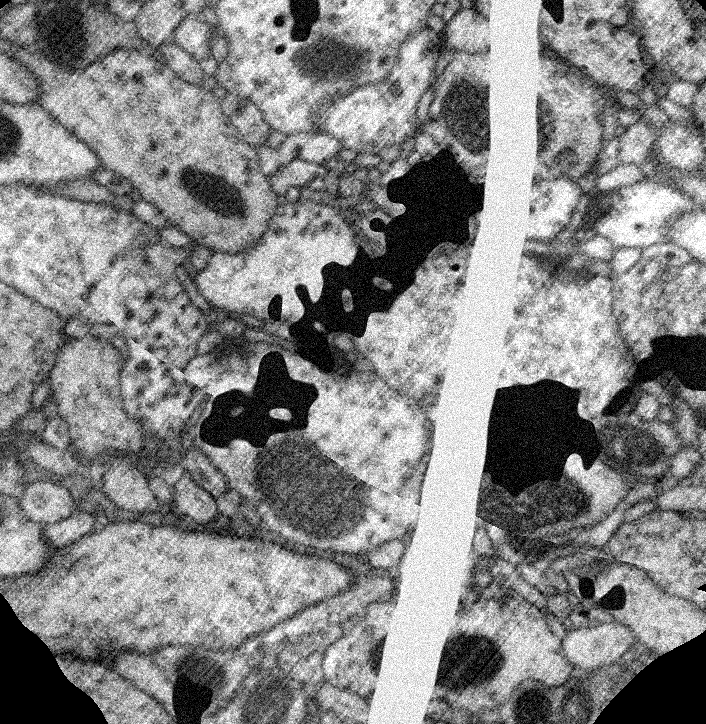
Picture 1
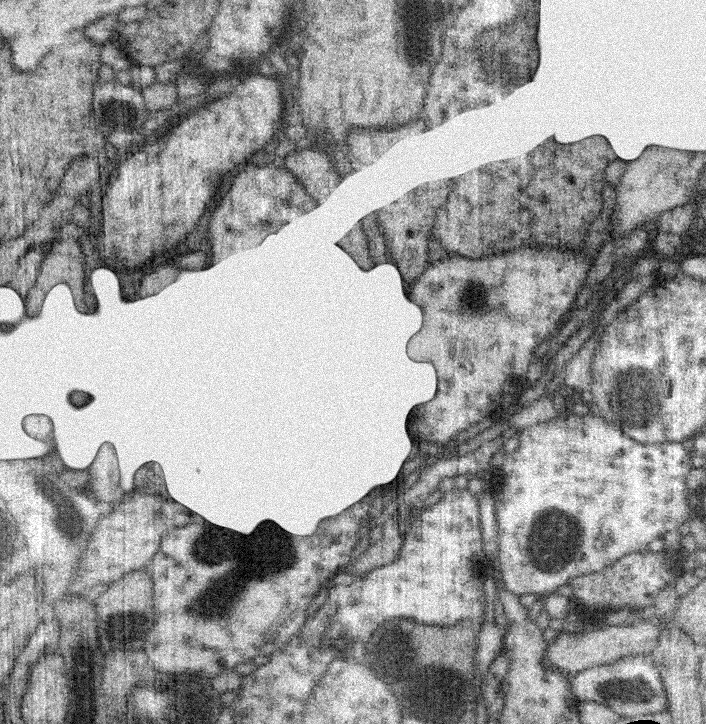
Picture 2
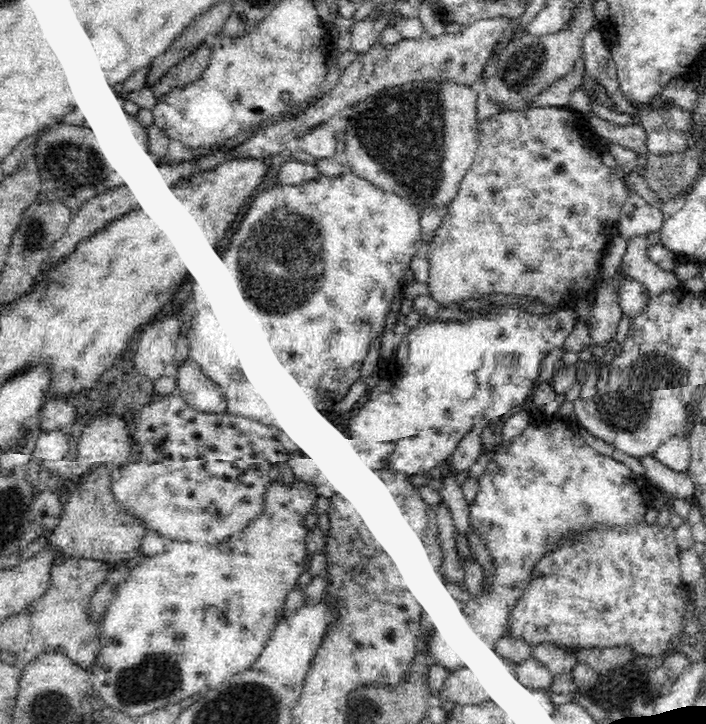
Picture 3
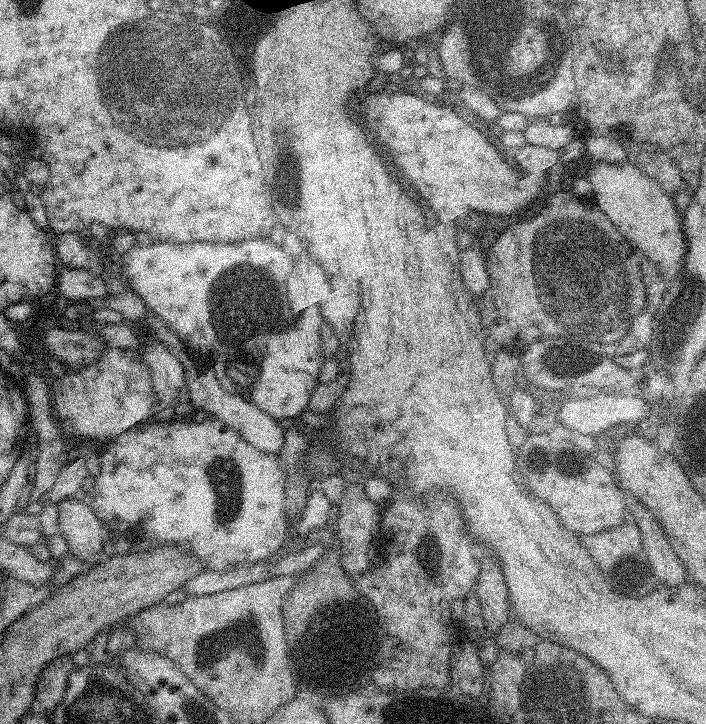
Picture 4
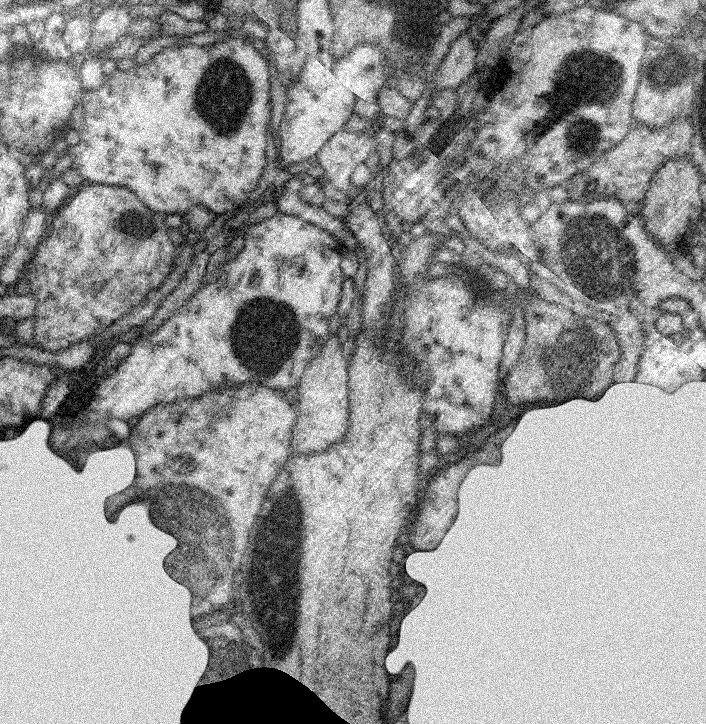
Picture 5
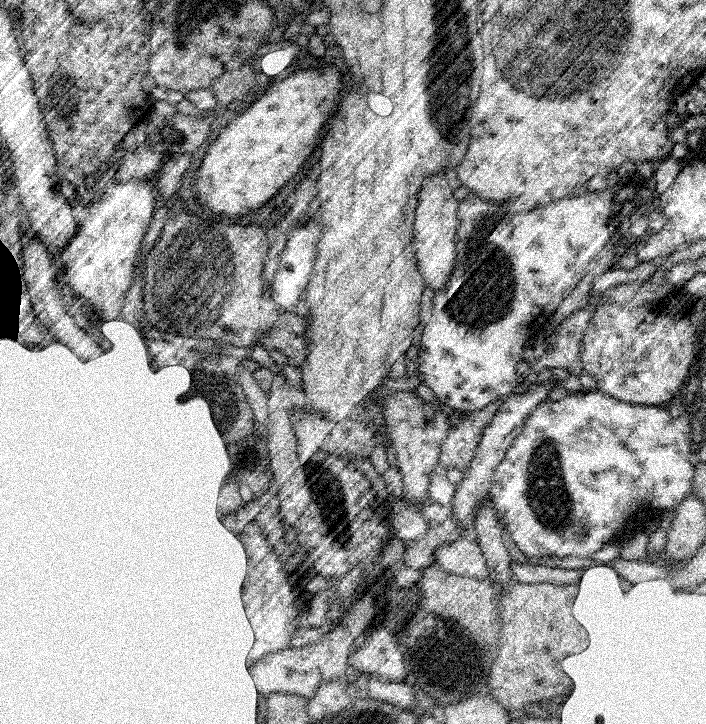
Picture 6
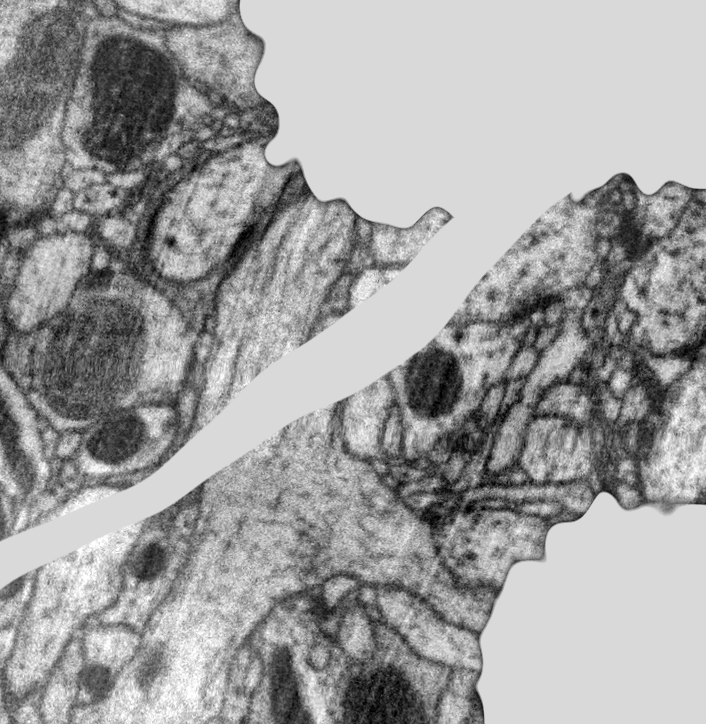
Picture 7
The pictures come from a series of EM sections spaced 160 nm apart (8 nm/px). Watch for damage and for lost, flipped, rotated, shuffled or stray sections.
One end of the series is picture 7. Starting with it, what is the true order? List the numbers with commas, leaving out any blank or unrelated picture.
7, 4, 6, 5, 2, 3, 1

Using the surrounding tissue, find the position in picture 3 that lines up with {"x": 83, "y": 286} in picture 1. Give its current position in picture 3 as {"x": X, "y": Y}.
{"x": 194, "y": 559}

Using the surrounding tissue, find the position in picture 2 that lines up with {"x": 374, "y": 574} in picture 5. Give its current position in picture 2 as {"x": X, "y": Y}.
{"x": 322, "y": 36}

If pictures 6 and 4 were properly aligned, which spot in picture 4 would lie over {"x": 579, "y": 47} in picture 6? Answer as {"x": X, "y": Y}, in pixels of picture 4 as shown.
{"x": 150, "y": 108}

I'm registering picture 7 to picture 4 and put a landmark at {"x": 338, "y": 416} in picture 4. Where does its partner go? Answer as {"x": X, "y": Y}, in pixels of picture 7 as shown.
{"x": 369, "y": 511}

